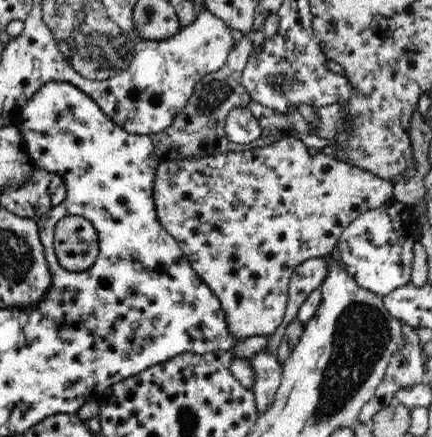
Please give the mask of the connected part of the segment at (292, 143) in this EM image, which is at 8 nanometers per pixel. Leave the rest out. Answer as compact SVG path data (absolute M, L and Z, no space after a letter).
M291 136L279 139L272 145L254 146L245 151L227 151L227 153L213 153L213 155L185 157L185 159L161 162L159 167L157 167L155 185L153 185L153 197L155 198L155 208L157 208L157 215L159 215L161 225L177 239L177 243L181 245L181 249L185 253L185 257L187 257L191 267L197 271L197 275L220 301L224 310L228 332L235 339L242 340L255 336L270 336L277 331L277 327L285 319L289 280L295 268L309 258L324 257L327 254L336 252L335 248L340 235L354 219L357 219L357 217L363 215L369 209L377 209L377 206L393 199L394 184L391 180L379 177L373 174L373 172L359 168L359 166L341 163L325 156L323 153L316 157L310 157L305 143L300 138Z

